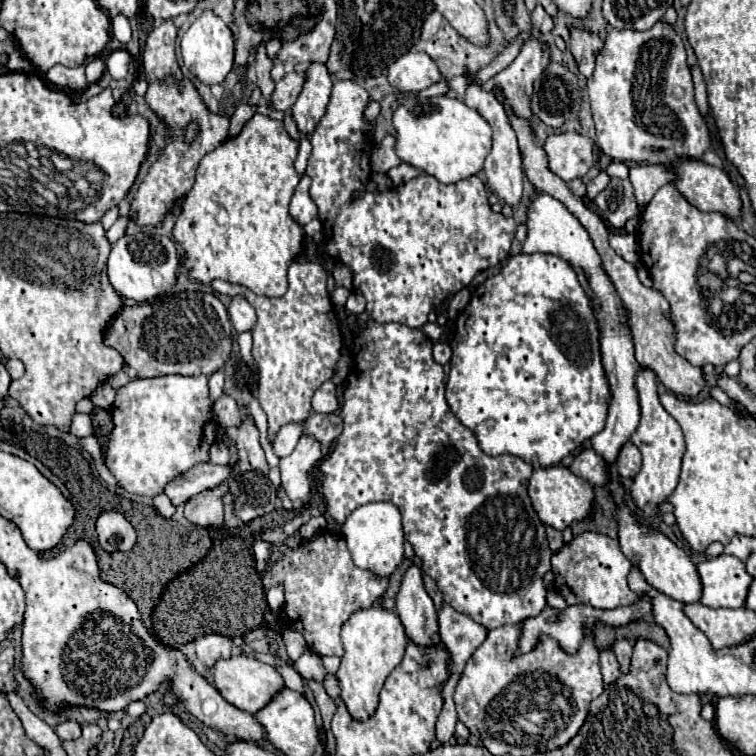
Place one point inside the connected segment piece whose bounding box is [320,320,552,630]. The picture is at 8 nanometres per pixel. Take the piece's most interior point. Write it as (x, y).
(467, 515)

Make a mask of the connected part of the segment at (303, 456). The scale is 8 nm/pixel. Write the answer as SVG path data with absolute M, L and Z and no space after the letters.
M302 434L298 446L290 456L280 458L280 478L282 486L292 502L304 502L310 494L310 476L316 468L318 460L322 460L320 442L312 436Z

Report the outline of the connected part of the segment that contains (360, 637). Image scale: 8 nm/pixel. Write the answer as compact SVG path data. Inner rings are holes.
M368 608L354 612L350 620L342 626L342 638L344 638L344 656L336 672L340 698L344 700L350 716L362 722L376 712L384 680L400 664L408 638L404 634L398 614L386 608Z

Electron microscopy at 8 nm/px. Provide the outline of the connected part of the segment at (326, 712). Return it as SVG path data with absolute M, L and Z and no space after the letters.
M306 680L306 684L310 686L310 690L312 690L312 694L314 694L314 700L316 700L318 708L320 708L320 714L322 714L322 722L326 724L326 732L328 732L330 720L332 720L332 716L334 716L334 712L336 712L336 704L334 704L334 700L330 700L330 696L326 694L322 682Z

